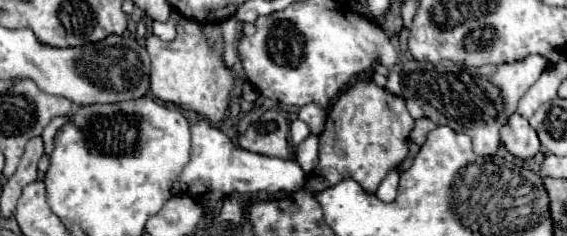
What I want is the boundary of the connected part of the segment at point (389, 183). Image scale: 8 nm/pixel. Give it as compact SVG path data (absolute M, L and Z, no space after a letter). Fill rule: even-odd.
M395 167L395 169L391 169L387 173L387 177L381 181L381 185L379 185L375 195L381 201L393 201L395 195L397 195L397 183L399 183L399 167Z

